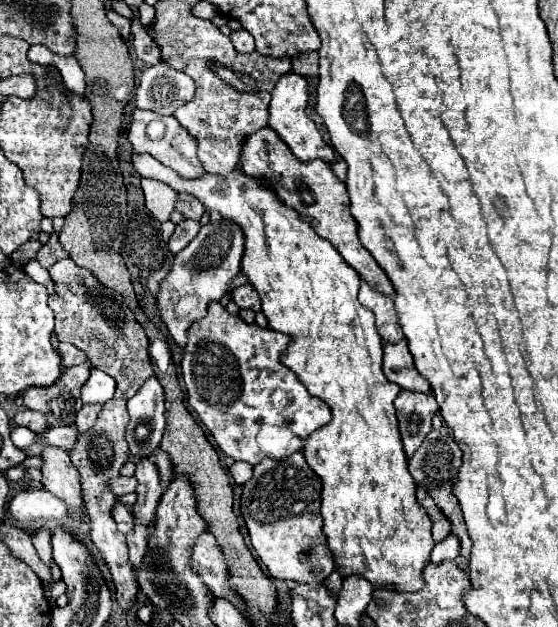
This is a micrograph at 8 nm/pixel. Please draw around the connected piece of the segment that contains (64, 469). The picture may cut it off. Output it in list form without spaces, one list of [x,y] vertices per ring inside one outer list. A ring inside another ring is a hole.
[[[44,445],[40,453],[44,465],[42,465],[42,481],[40,485],[50,491],[52,495],[60,497],[70,507],[70,525],[78,535],[86,535],[90,531],[80,491],[80,477],[74,465],[70,465],[70,457],[64,449]]]

